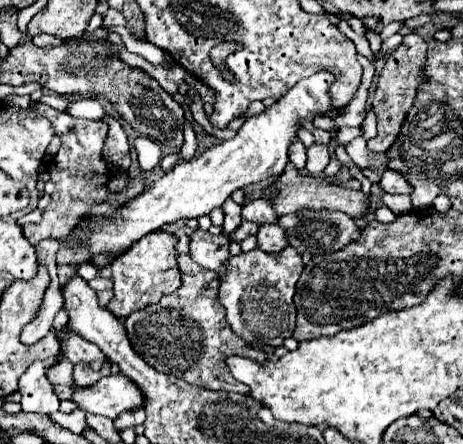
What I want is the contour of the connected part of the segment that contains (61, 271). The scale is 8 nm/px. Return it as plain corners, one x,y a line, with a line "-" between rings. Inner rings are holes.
71,263
71,265
57,265
57,277
59,277
59,287
61,287
61,289
69,283
69,279
73,279
75,275
79,275
79,273
77,273
77,269
79,269
79,263

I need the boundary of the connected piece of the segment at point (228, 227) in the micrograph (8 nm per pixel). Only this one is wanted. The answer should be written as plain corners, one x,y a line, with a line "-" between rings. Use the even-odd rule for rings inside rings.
223,203
221,205
225,211
225,223
223,223
223,235
229,239
229,235
241,225
243,217
241,217
241,205
237,203

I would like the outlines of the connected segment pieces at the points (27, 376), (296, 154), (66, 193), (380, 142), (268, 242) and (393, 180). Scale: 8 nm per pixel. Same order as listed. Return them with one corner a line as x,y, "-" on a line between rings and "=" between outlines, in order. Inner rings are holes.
59,349
57,355
35,361
19,379
19,393
21,393
21,407
27,413
55,413
59,409
59,397
55,387
47,379
47,367
53,367
63,357
=
293,139
291,141
291,147
289,147
289,161
301,171
301,169
305,169
306,165
306,156
307,149
303,143
301,143
301,139
=
35,103
35,111
51,121
55,133
61,137
61,149
49,165
48,172
51,179
57,179
57,189
53,191
49,207
43,211
43,219
37,225
25,225
23,235
31,245
51,237
61,239
67,237
81,219
99,215
99,207
107,201
109,189
107,183
111,179
109,169
103,161
103,143
107,137
107,123
103,121
89,121
89,119
75,119
63,111
57,111
49,105
=
407,33
403,37
403,43
387,57
385,67
377,81
377,91
373,97
373,107
379,115
379,135
375,139
369,139
367,147
373,153
385,153
397,139
397,133
409,113
409,109
415,105
417,87
427,79
423,75
423,63
427,63
427,43
419,33
=
269,223
261,225
257,233
257,243
259,243
259,249
265,253
281,253
289,245
287,233
283,231
283,227
269,225
=
387,169
383,173
383,179
379,181
379,187
385,191
385,193
405,193
409,195
411,193
411,185
407,183
407,179
403,179
403,175

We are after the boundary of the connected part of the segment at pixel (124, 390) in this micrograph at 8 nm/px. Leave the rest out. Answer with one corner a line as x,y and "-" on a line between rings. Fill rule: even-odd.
121,373
103,377
85,389
75,387
73,391
73,401
79,405
79,409
109,419
115,419
125,411
145,407
143,391
139,391
139,387

